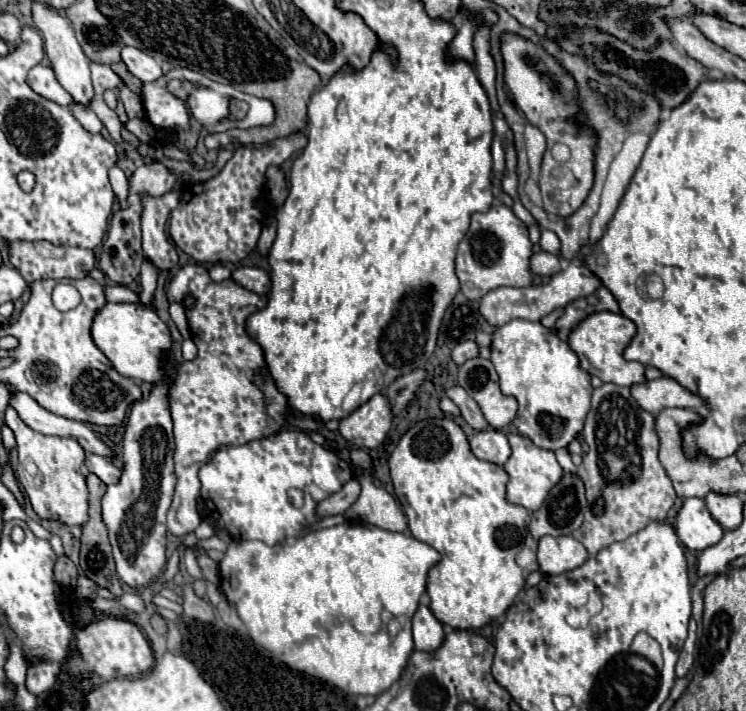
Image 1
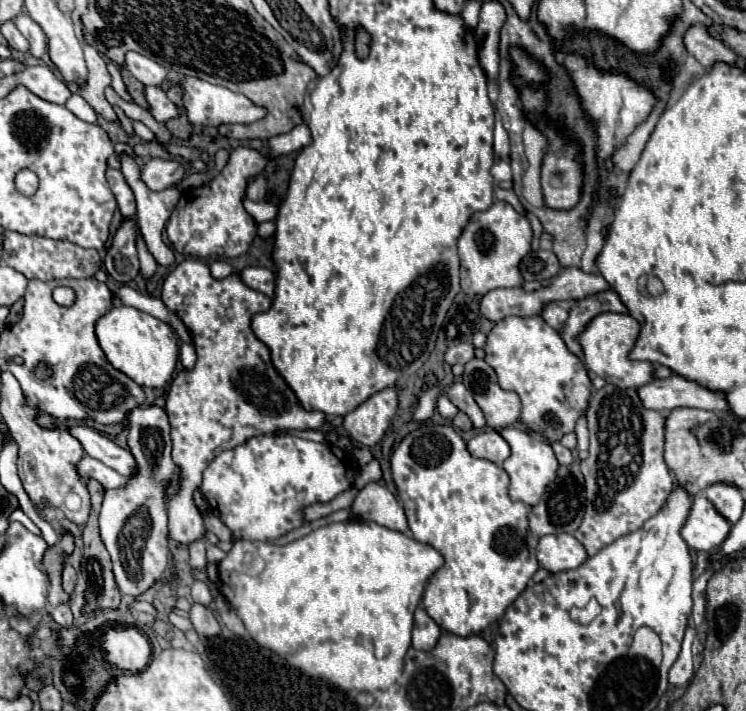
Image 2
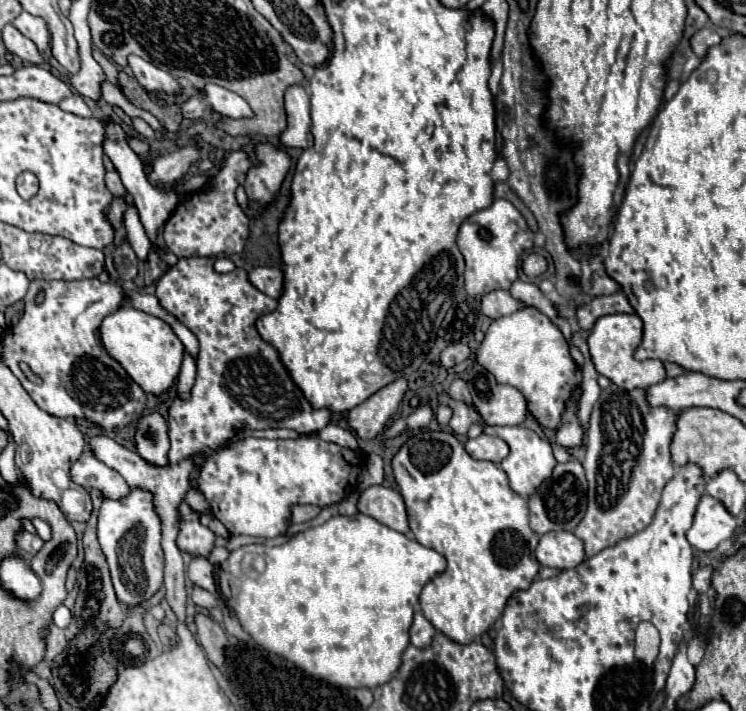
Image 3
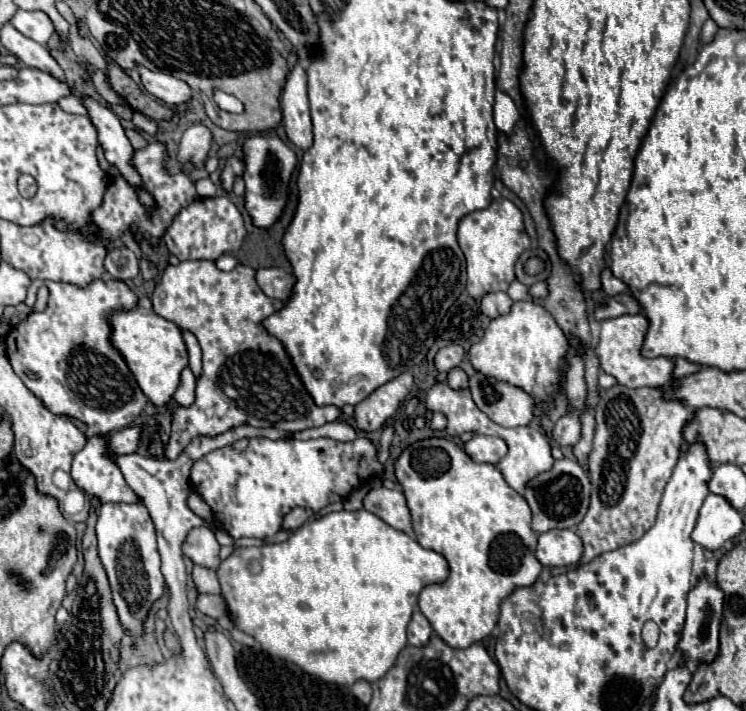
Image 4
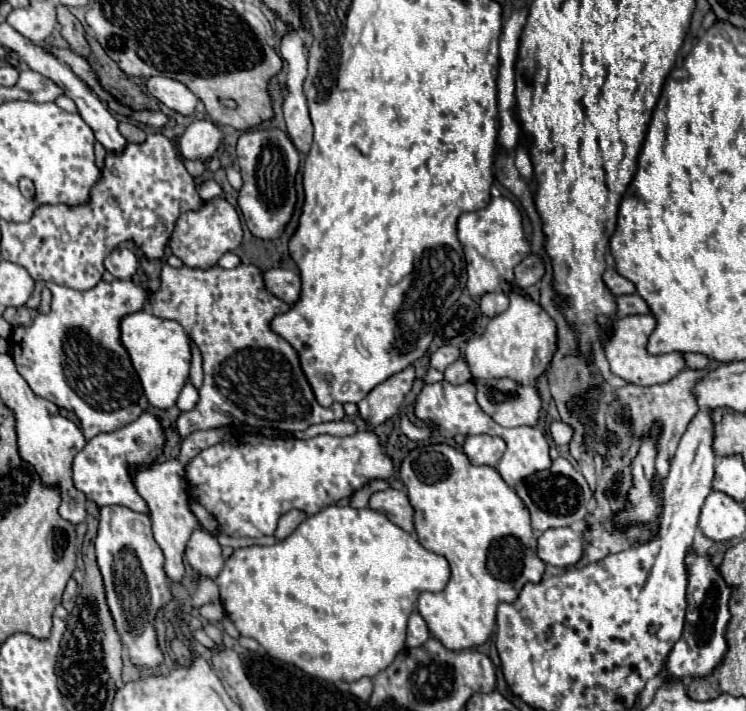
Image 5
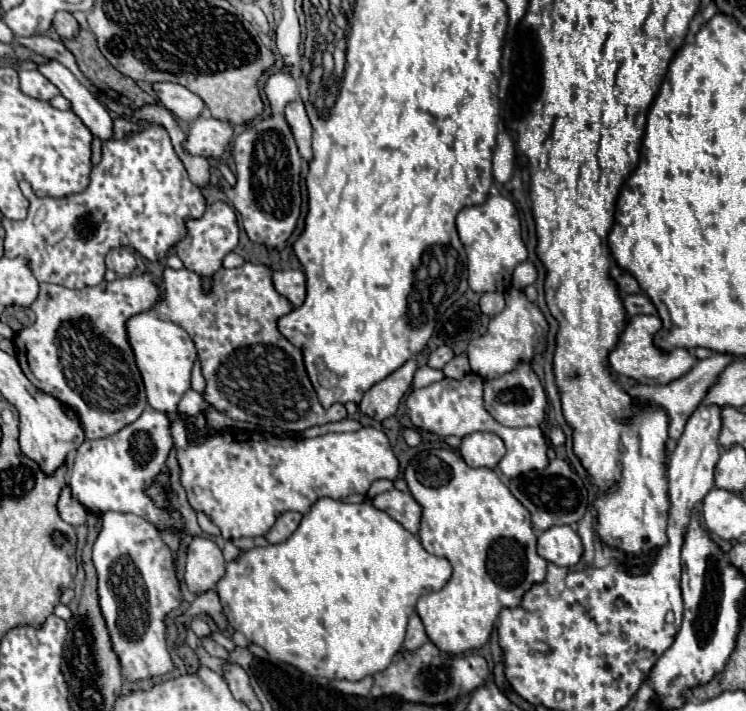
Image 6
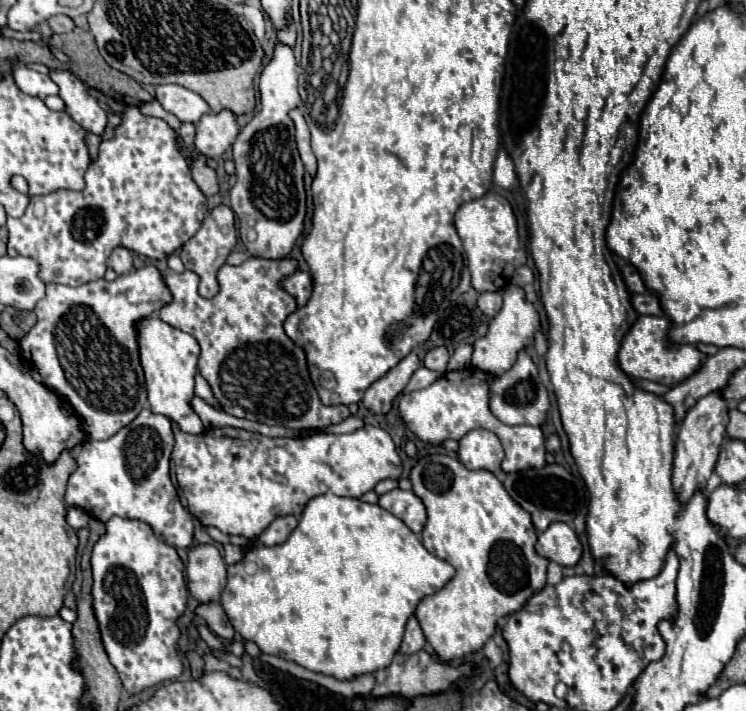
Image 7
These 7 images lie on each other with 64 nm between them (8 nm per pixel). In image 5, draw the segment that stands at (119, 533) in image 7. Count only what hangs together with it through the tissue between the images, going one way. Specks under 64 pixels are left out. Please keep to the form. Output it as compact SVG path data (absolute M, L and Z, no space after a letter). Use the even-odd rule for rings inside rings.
M106 506L100 510L94 546L96 562L104 578L106 604L124 652L136 668L158 668L164 662L164 654L158 646L154 620L158 610L172 600L172 580L164 572L164 554L152 536L150 518L124 506Z

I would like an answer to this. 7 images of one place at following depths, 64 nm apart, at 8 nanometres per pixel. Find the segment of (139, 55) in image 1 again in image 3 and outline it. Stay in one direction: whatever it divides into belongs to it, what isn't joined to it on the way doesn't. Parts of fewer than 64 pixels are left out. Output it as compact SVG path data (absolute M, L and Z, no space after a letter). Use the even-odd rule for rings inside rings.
M128 56L128 66L132 68L136 80L154 94L168 94L168 96L178 96L182 92L180 82L168 74L166 70L160 70L158 66L144 62L138 56Z

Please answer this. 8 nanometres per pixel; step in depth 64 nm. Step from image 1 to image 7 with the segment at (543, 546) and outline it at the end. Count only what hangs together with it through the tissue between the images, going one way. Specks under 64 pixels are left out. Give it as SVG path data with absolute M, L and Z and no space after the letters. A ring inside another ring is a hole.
M552 522L552 526L538 536L536 552L560 566L574 566L582 556L582 544L568 524Z

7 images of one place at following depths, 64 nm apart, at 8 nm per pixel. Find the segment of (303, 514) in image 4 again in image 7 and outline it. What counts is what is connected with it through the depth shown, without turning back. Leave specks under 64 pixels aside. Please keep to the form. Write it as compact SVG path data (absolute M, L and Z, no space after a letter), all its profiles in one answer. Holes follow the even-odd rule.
M282 516L282 518L276 518L260 536L258 540L264 544L264 546L276 546L280 542L286 542L288 534L296 528L298 524L298 518L296 516Z

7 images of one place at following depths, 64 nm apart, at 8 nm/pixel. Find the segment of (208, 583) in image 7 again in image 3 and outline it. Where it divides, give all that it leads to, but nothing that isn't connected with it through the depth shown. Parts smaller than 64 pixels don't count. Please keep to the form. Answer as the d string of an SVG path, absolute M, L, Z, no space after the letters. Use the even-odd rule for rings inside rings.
M184 502L184 514L188 514L188 522L180 526L180 538L176 540L182 552L188 552L190 556L202 556L208 558L208 554L214 550L216 536L206 526L196 522L198 514L190 510L190 506Z

